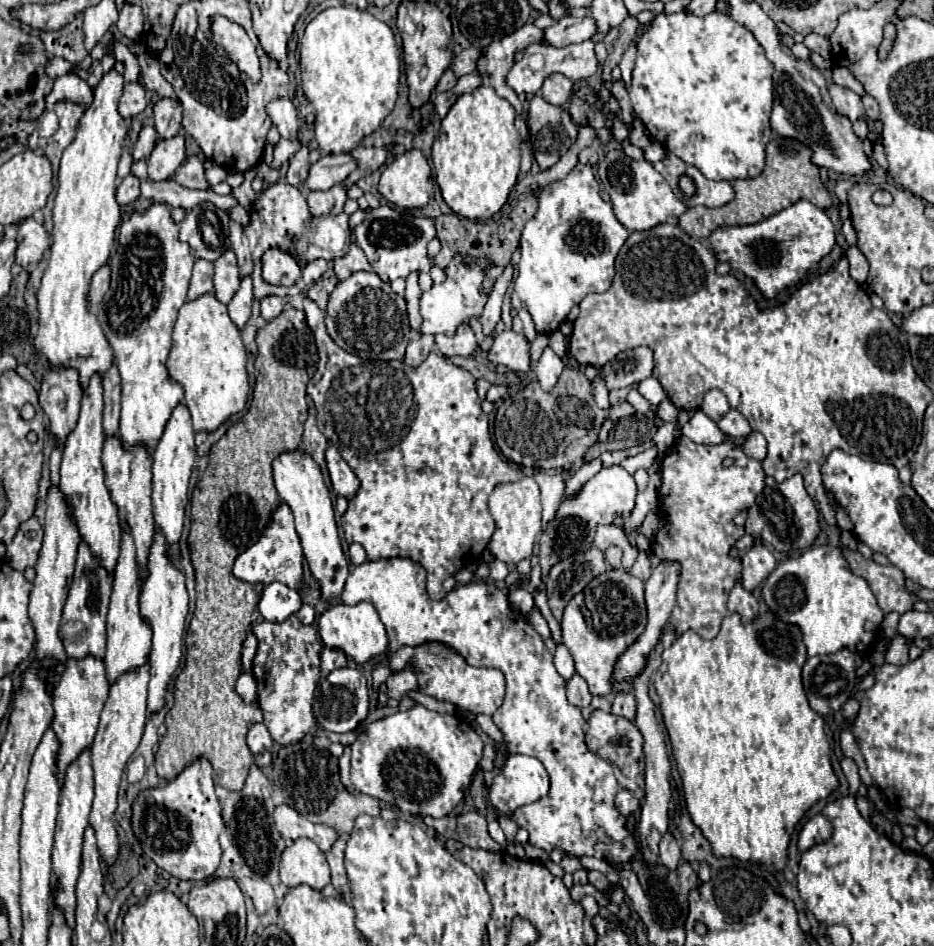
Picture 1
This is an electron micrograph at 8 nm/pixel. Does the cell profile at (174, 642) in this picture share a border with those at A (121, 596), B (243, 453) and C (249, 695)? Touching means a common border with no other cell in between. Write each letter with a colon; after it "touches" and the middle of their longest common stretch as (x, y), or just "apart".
A: touches (145, 622)
B: touches (184, 638)
C: apart

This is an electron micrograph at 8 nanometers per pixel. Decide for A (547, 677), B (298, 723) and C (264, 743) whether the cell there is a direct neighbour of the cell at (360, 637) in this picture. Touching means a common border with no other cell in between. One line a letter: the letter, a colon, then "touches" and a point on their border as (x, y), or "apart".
A: touches (377, 614)
B: touches (318, 635)
C: apart

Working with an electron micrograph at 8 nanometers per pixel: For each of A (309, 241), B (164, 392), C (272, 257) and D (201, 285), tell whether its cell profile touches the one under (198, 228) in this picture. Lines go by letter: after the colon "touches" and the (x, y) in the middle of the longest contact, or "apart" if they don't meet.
A: touches (230, 241)
B: touches (185, 242)
C: apart
D: touches (205, 260)

